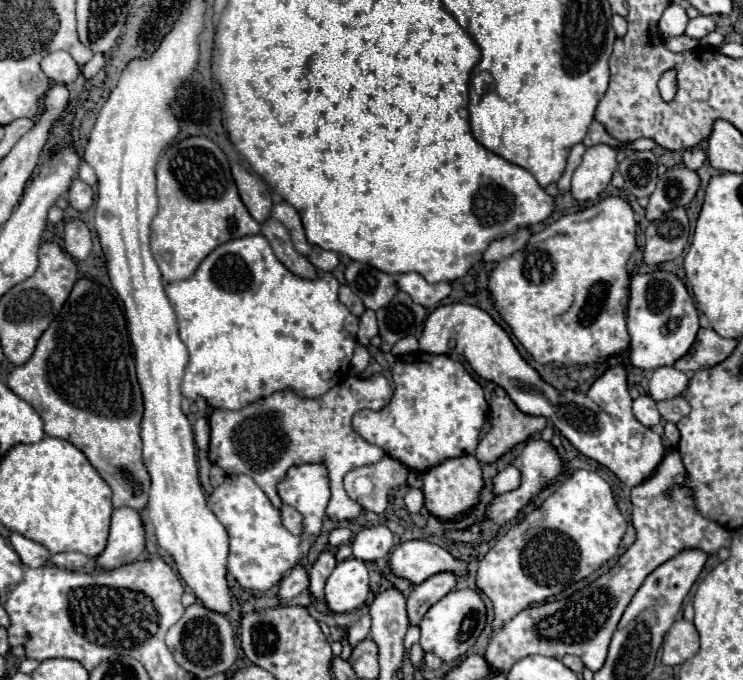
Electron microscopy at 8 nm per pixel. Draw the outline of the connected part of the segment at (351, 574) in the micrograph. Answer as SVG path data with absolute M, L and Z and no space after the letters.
M358 558L338 562L326 580L324 600L330 612L344 614L362 608L370 594L370 580L366 564Z

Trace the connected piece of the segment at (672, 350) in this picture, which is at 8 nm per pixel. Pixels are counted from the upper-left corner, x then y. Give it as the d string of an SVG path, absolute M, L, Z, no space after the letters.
M656 270L650 274L634 274L630 278L630 304L628 304L628 332L630 332L630 364L640 370L656 370L660 366L672 366L676 360L688 354L696 332L698 332L698 312L694 300L690 298L686 286L672 274Z

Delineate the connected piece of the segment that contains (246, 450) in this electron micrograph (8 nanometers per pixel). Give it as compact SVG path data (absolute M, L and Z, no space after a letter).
M382 374L370 378L350 376L342 384L328 390L316 400L300 398L290 390L274 392L272 396L254 402L242 410L216 410L208 416L210 424L210 462L220 466L226 474L246 474L264 490L270 502L280 510L282 524L292 532L304 530L302 516L286 506L276 492L276 484L286 476L292 464L324 462L332 480L332 520L352 520L360 516L362 506L354 502L344 486L342 478L356 466L374 464L384 456L384 450L366 442L352 428L352 416L358 410L380 410L392 398L392 388Z

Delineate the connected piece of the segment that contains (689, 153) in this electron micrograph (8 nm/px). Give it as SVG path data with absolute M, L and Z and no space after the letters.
M690 148L690 150L686 150L686 152L682 154L682 160L684 160L684 164L686 164L688 168L698 170L698 168L704 164L704 160L706 160L706 152L704 152L702 148Z

